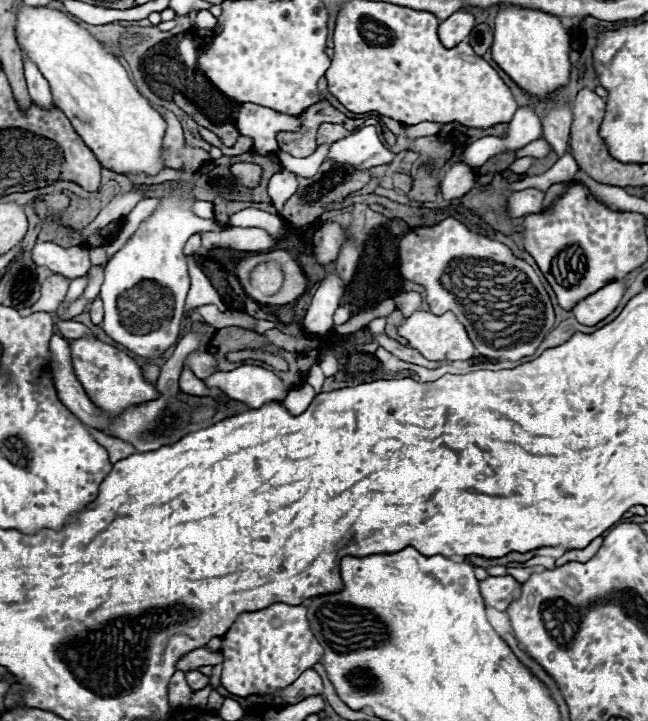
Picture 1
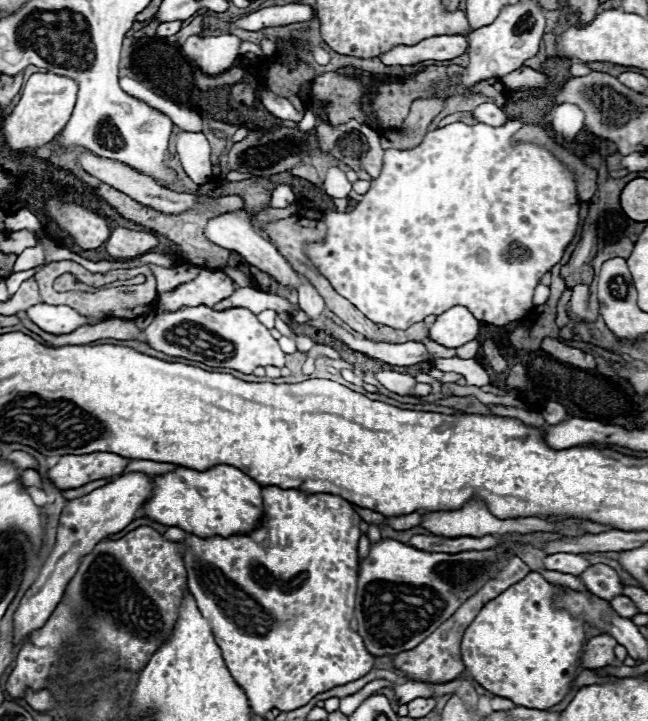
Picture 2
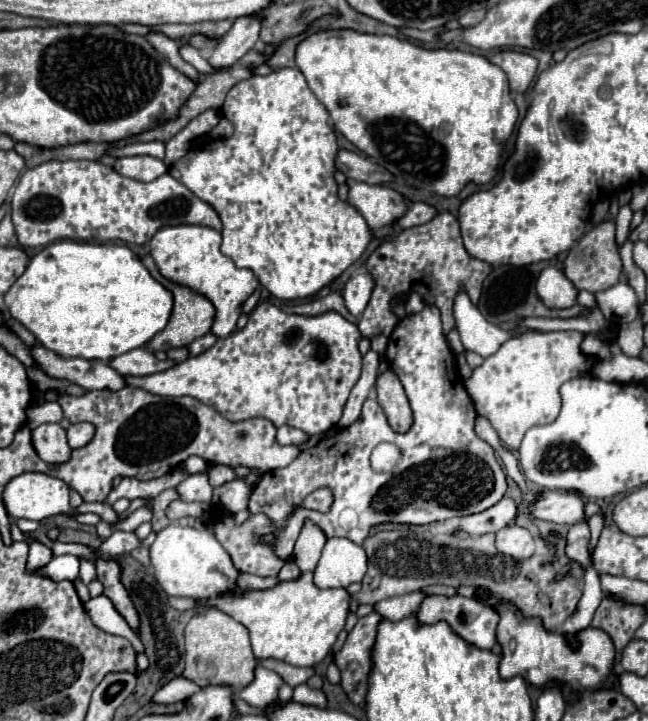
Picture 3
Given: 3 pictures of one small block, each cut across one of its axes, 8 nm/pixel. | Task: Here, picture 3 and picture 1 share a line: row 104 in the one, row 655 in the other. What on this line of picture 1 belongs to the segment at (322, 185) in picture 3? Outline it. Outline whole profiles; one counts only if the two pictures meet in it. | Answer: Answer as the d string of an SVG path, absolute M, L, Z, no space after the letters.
M272 604L264 610L242 614L224 634L222 686L236 696L270 694L290 686L304 670L322 660L322 646L314 638L304 606Z

